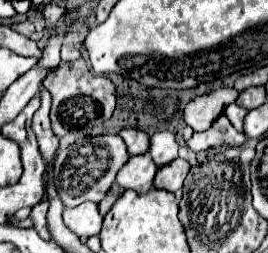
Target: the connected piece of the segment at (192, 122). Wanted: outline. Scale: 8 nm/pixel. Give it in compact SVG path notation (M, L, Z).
M218 89L192 99L184 109L186 125L190 125L194 131L206 131L222 115L222 111L236 101L236 97L236 89Z

